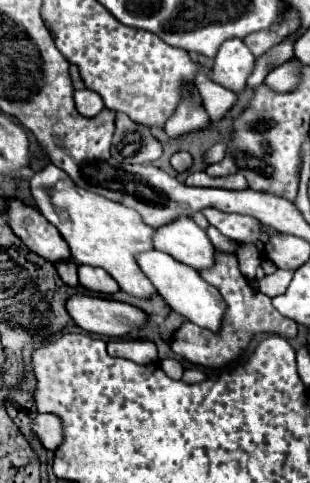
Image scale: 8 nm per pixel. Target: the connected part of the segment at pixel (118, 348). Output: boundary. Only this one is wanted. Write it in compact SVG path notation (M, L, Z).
M122 339L110 341L108 353L112 357L124 357L134 363L154 363L158 355L156 345L152 341L122 341Z

